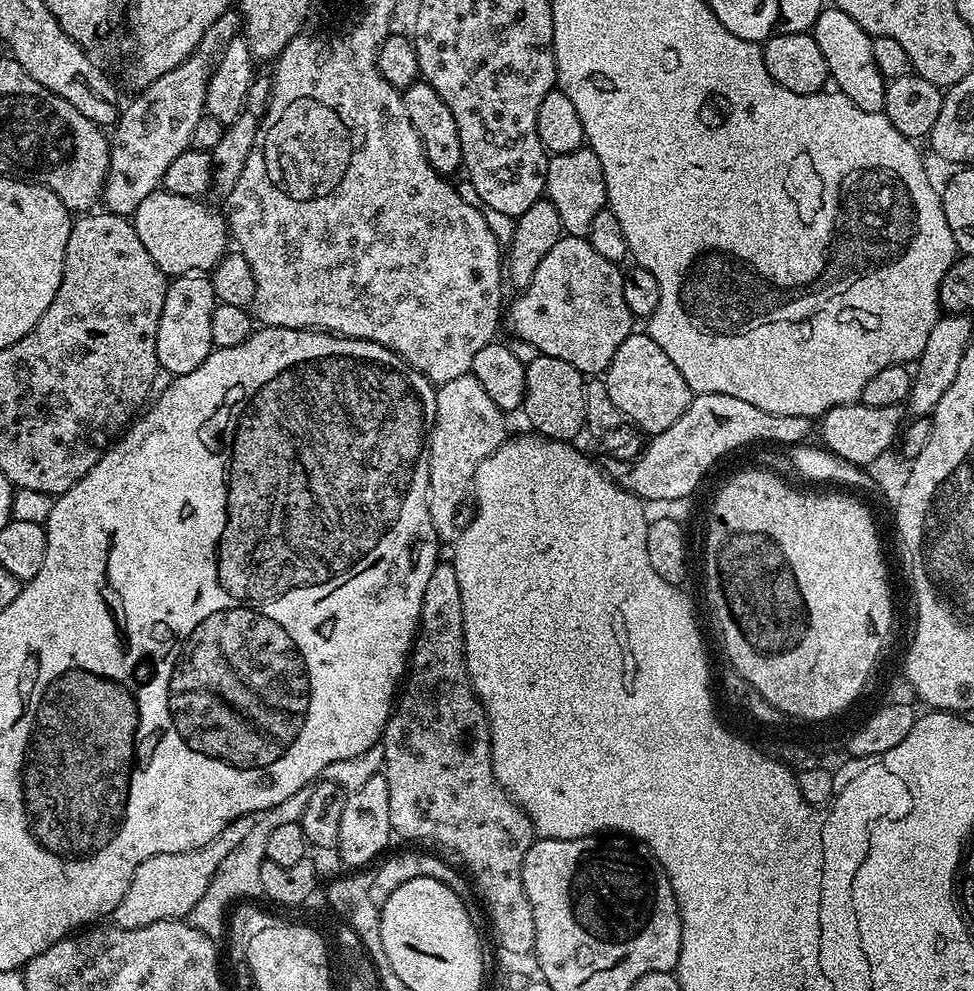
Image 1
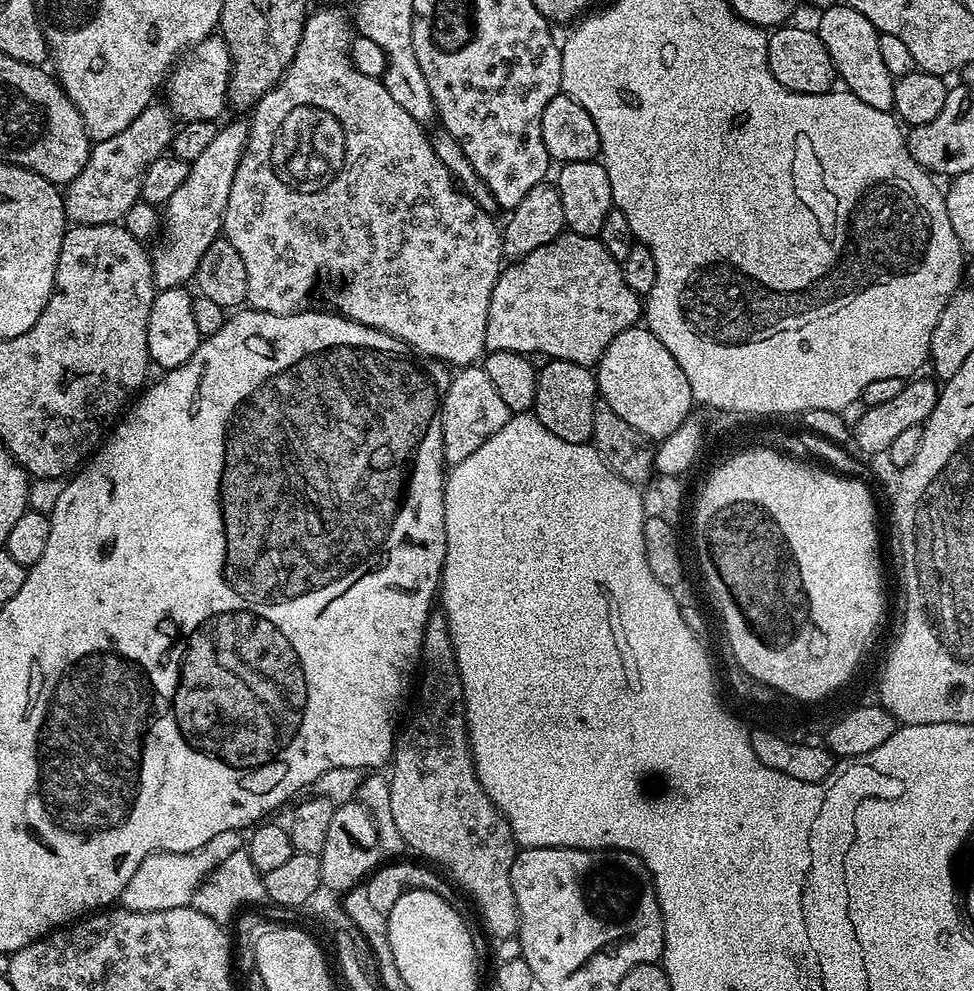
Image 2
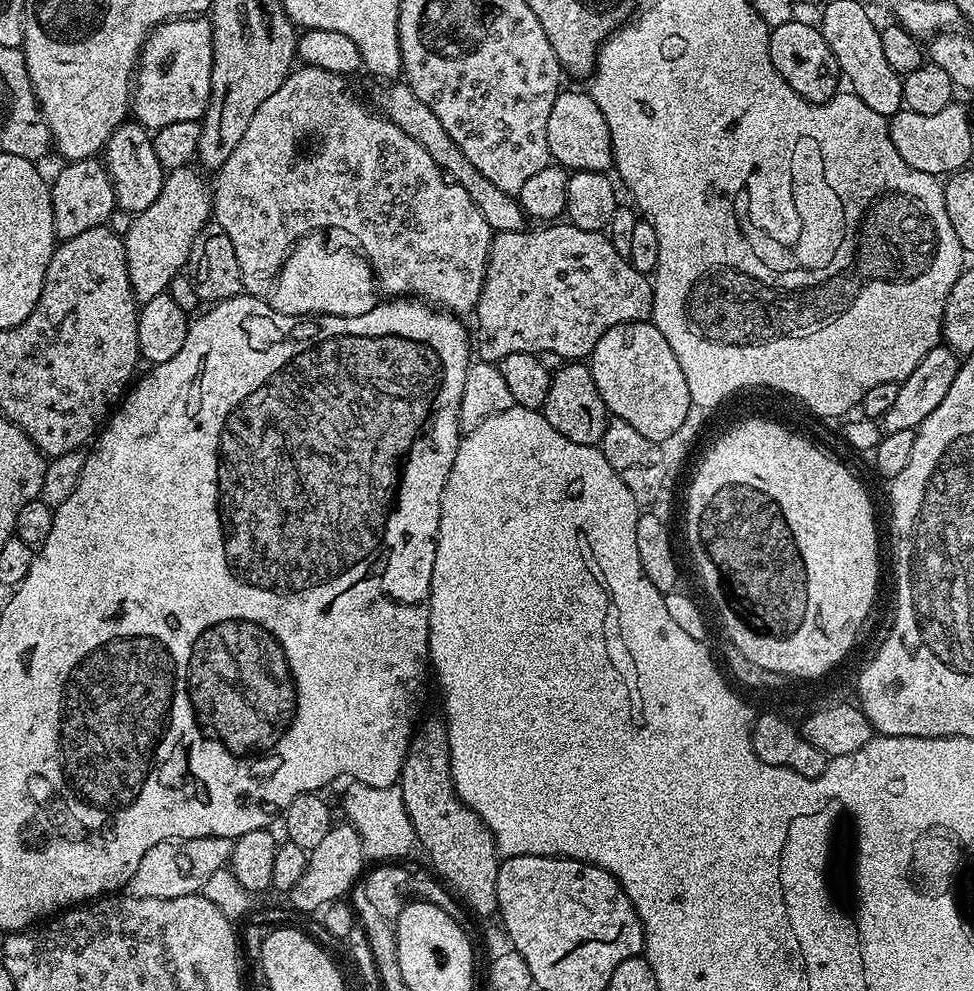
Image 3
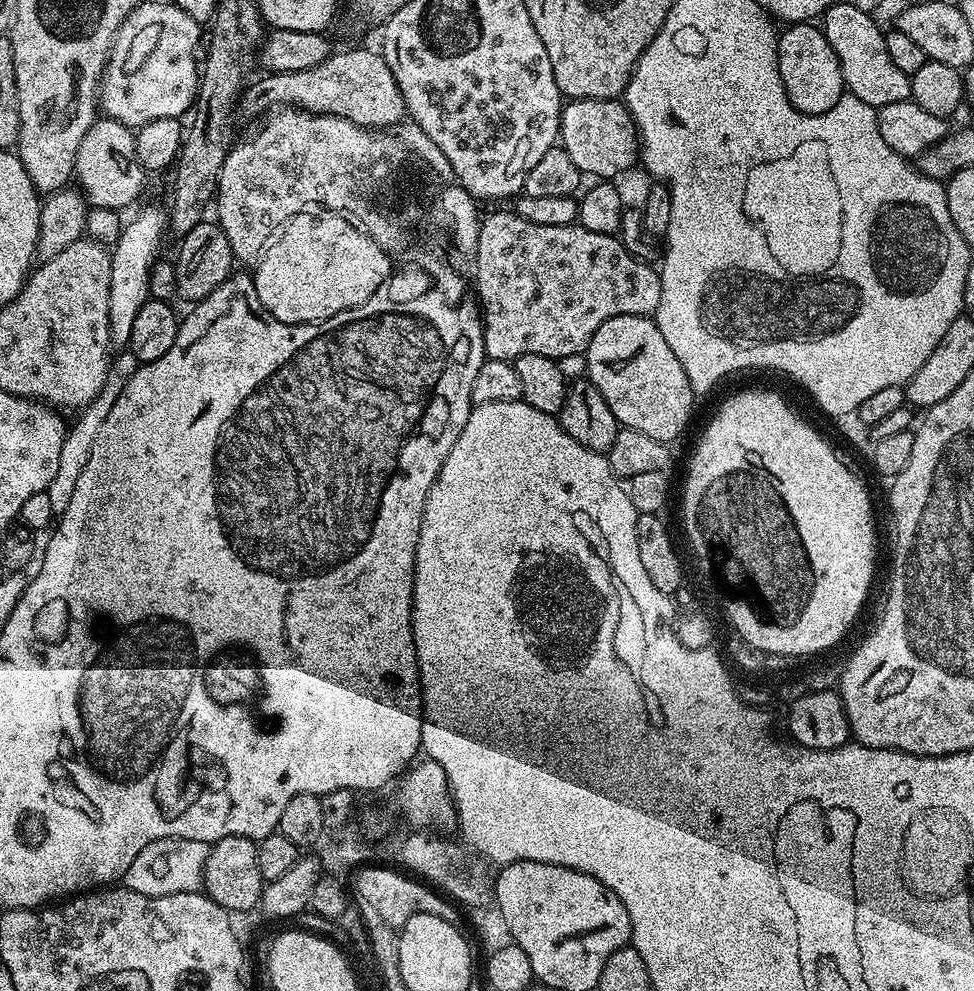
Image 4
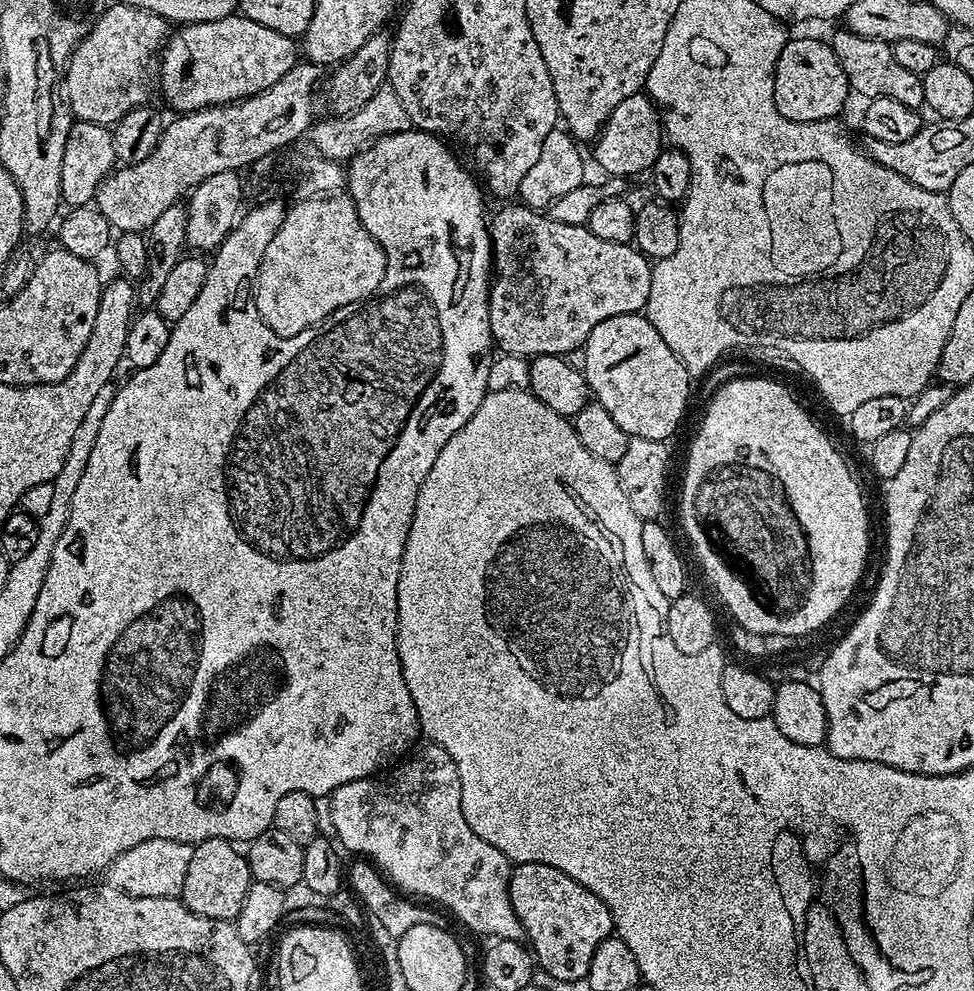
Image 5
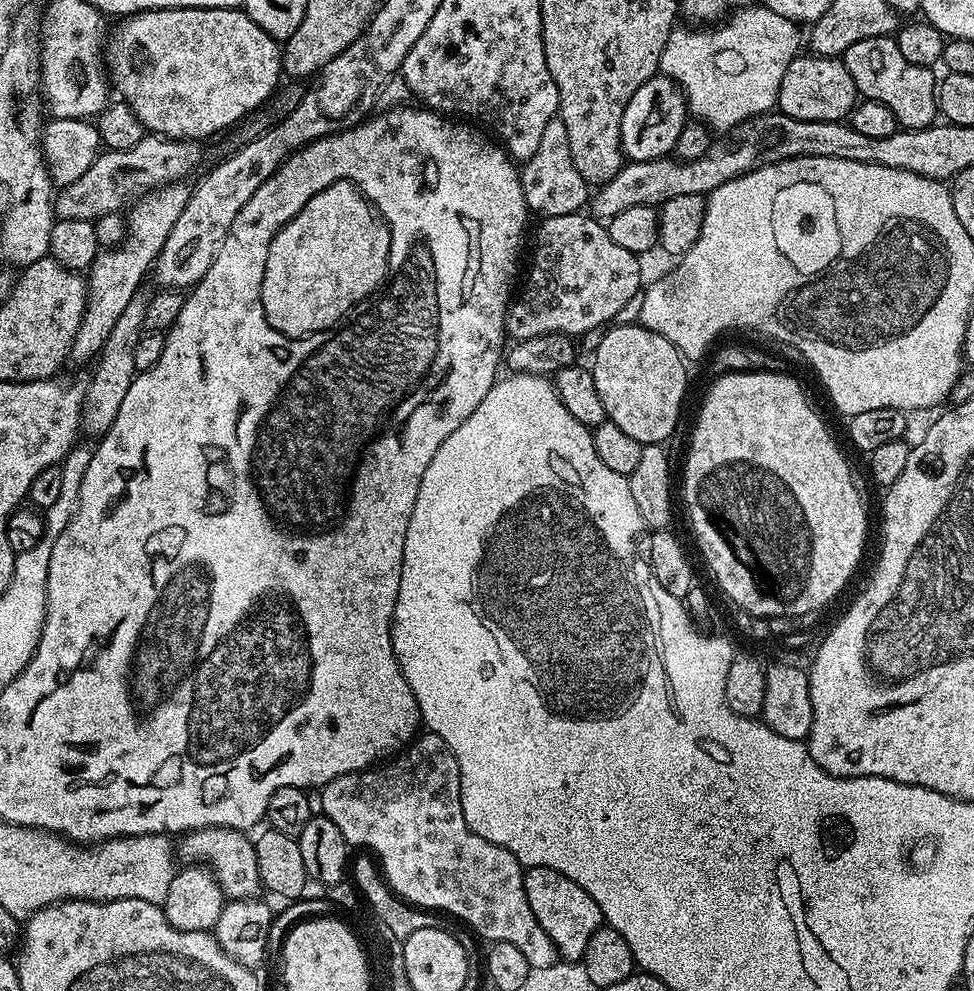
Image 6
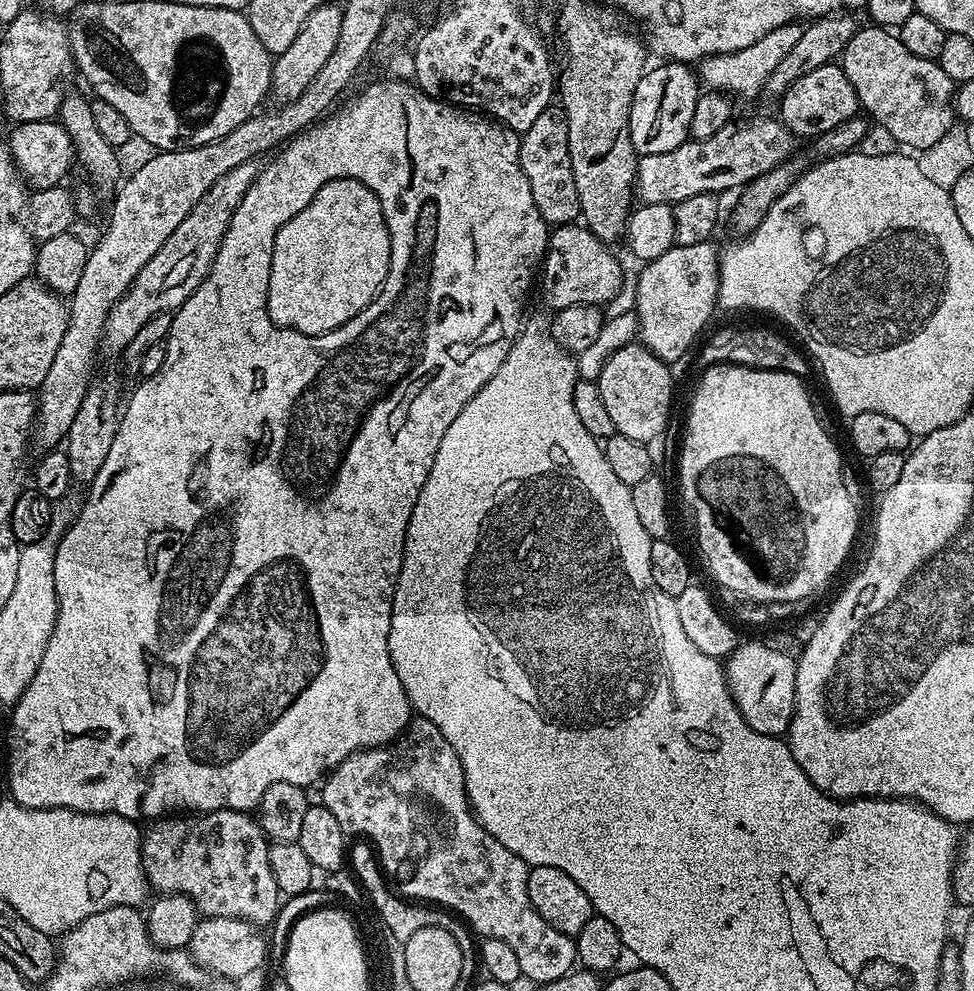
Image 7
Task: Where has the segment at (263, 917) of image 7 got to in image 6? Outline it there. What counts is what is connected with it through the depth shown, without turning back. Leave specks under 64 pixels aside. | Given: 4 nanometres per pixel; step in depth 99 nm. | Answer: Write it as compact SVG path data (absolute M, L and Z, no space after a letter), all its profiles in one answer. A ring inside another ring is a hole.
M195 828L192 832L183 833L179 840L174 848L179 863L184 866L203 864L211 868L228 900L250 900L261 895L258 854L253 837L247 831L238 828Z

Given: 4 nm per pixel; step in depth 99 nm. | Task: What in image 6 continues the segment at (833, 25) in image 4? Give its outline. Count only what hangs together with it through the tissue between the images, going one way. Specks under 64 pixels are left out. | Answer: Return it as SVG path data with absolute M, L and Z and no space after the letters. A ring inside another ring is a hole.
M892 36L862 38L862 42L854 42L854 46L844 51L842 59L846 70L850 70L850 78L854 78L857 93L863 99L877 100L882 102L882 106L890 106L901 129L926 128L937 119L937 73L932 68L906 62L906 57L902 50L898 50Z

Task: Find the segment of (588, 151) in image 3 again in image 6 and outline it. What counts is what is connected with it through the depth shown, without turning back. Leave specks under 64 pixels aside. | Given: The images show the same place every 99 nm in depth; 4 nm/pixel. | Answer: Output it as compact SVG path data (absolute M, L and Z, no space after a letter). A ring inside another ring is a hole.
M663 74L651 76L646 83L634 90L634 98L622 114L620 151L628 160L662 160L675 149L678 134L689 123L690 113L680 85Z

